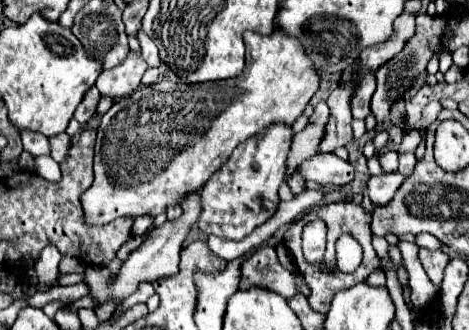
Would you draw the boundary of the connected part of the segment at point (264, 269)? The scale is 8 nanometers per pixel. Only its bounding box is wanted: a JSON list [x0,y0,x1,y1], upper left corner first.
[239,245,305,299]

